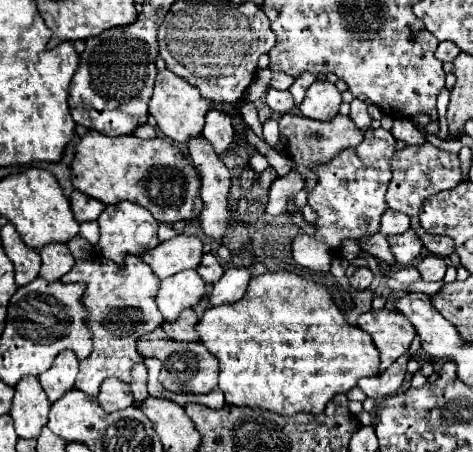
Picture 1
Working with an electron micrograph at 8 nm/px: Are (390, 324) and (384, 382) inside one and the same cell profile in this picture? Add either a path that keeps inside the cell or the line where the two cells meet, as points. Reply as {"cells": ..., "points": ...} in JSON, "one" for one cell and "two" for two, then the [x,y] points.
{"cells":"two","points":[[379,372],[384,372],[396,360],[399,360],[400,356],[403,356],[408,351],[414,338],[417,337]]}

